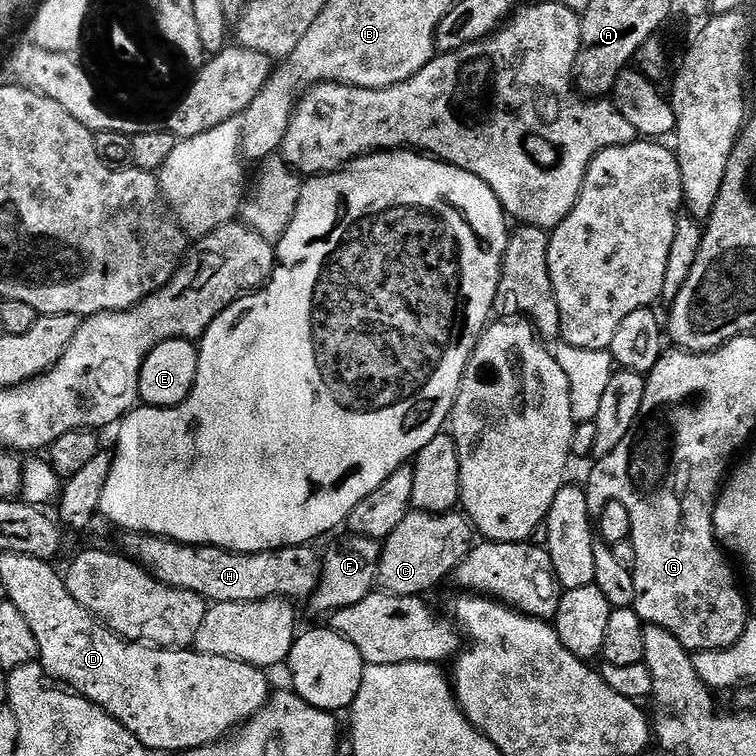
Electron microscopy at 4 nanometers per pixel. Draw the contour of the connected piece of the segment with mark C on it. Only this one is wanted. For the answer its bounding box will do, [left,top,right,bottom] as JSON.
[378,510,474,597]

